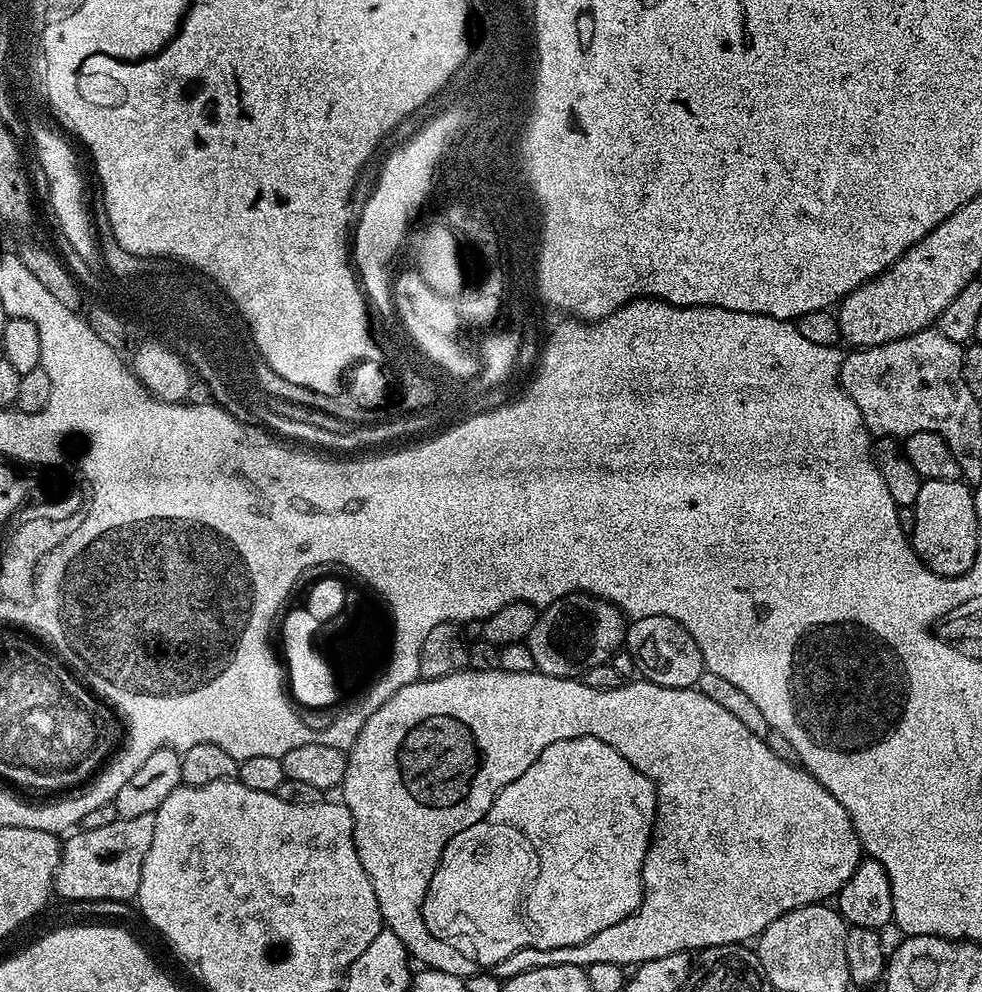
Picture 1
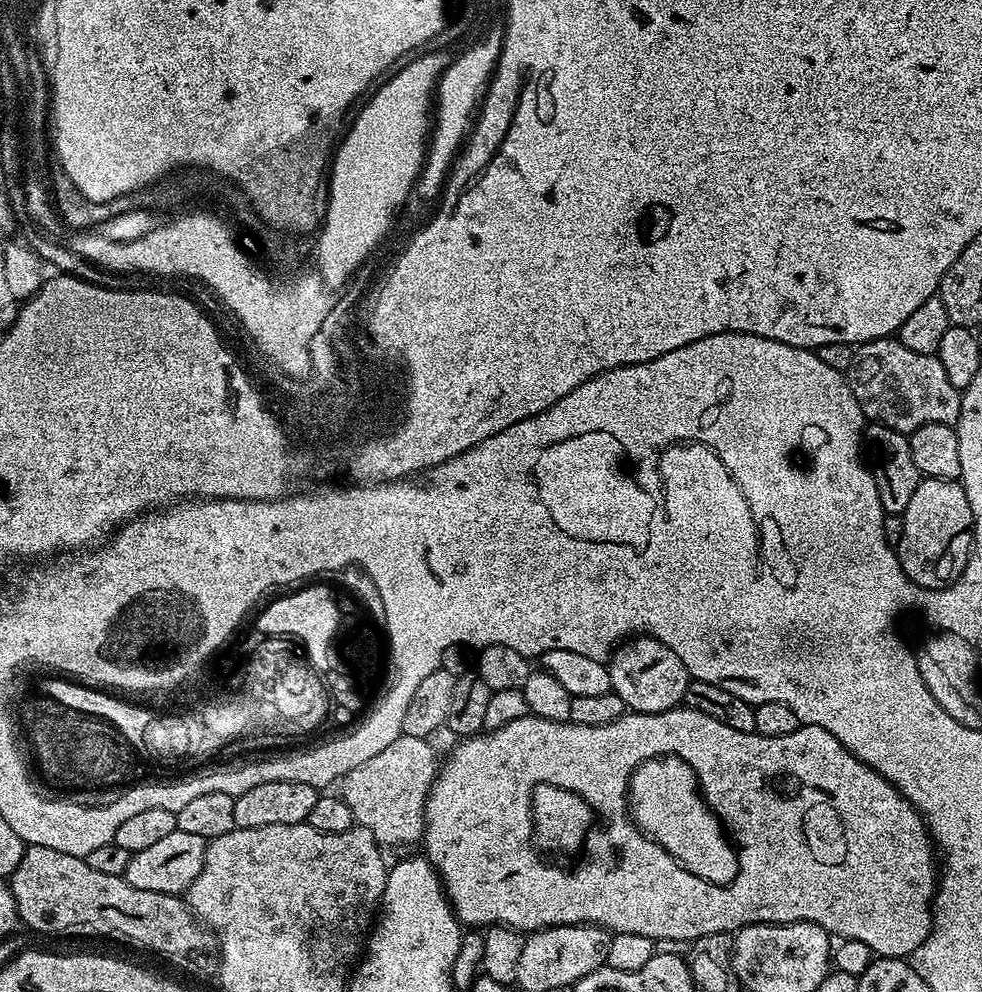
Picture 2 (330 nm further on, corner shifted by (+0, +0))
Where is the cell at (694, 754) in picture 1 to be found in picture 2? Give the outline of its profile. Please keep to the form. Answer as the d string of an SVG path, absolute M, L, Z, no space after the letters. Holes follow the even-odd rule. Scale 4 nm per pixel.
M677 706L665 712L628 710L609 724L574 724L567 720L554 722L550 718L538 718L529 714L518 718L518 722L510 722L501 728L485 730L479 736L461 739L457 744L460 745L449 754L448 760L446 756L441 763L440 770L436 774L436 781L432 783L432 789L424 807L424 835L422 837L424 849L422 852L436 867L436 872L444 884L444 893L447 894L452 910L456 913L456 919L460 921L461 925L480 930L493 924L507 924L508 927L516 928L519 932L531 934L554 926L596 924L600 928L607 928L612 934L617 932L646 934L646 938L655 941L666 938L694 941L706 934L718 934L719 932L735 934L751 924L793 924L801 920L822 926L827 930L829 937L866 942L866 946L870 946L870 950L880 958L911 957L912 952L918 950L922 942L926 942L932 930L934 923L932 906L936 898L938 883L938 852L932 843L932 837L928 834L928 828L924 825L923 818L920 817L920 811L892 783L882 778L882 774L866 766L866 762L854 758L854 754L850 754L846 746L842 746L842 742L838 742L838 738L834 738L834 734L830 734L830 730L822 726L806 724L794 730L794 734L786 734L782 738L770 738L759 736L756 731L739 732L732 729L731 726L722 726L718 718L710 718L710 714L702 714L702 710ZM658 756L677 756L678 759L685 760L694 770L696 781L700 783L700 790L705 797L720 796L720 808L718 807L720 823L726 829L736 849L738 867L731 884L723 886L711 884L690 874L690 870L683 868L679 860L669 854L658 842L644 835L626 815L626 797L630 777L642 762L654 760ZM540 784L570 790L582 797L592 807L597 817L604 816L604 821L601 824L599 821L584 840L582 849L584 861L574 865L573 868L559 868L556 864L547 864L546 861L540 860L541 853L534 847L532 792Z

